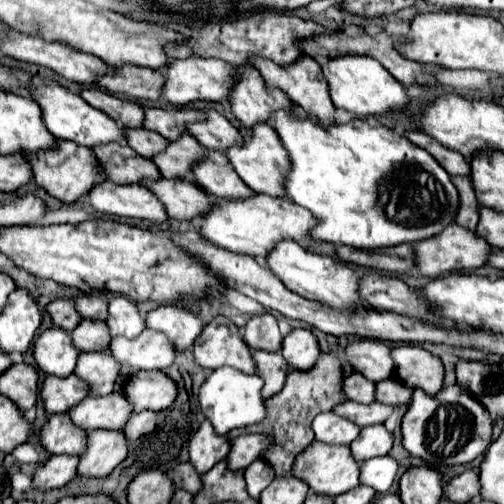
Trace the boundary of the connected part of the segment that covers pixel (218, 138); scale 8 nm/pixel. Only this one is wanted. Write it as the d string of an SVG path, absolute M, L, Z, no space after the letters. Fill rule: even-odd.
M201 110L205 114L205 120L187 124L187 132L207 150L227 150L231 144L241 144L239 130L221 114L215 110Z

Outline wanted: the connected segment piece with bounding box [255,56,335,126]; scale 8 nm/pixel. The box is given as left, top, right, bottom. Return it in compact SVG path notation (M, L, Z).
M301 56L299 60L295 60L293 64L287 64L287 66L281 66L281 64L275 66L271 60L255 60L255 68L261 72L261 76L265 78L265 82L269 86L281 88L293 102L297 102L299 106L303 106L311 116L319 118L319 122L323 126L333 124L335 106L333 106L333 102L329 98L327 82L325 82L325 78L321 74L321 68L319 68L319 64L311 56Z

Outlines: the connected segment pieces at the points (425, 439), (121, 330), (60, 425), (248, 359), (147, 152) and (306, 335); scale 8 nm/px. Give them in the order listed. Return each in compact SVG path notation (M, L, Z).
M459 384L445 386L433 396L417 388L403 416L403 446L409 454L423 458L433 468L465 464L487 450L491 444L491 428L493 420L489 412Z
M115 296L109 302L107 326L111 330L111 336L135 338L145 330L145 318L139 312L137 304L131 302L127 296Z
M53 414L41 430L41 444L49 454L81 456L87 448L87 432L75 428L69 414Z
M213 320L203 328L203 334L195 340L195 360L205 370L231 366L255 374L255 362L247 342L239 334L239 328L227 320Z
M127 128L127 140L125 140L137 154L151 158L157 152L163 152L163 148L167 146L167 140L151 130L145 128Z
M295 328L291 334L283 338L283 350L281 354L287 360L289 370L311 370L321 354L317 338L311 334L311 330Z

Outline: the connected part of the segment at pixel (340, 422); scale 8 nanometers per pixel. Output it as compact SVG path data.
M325 412L313 420L313 432L321 442L351 444L359 436L361 428L349 420L343 420L341 416L335 416L333 412Z

